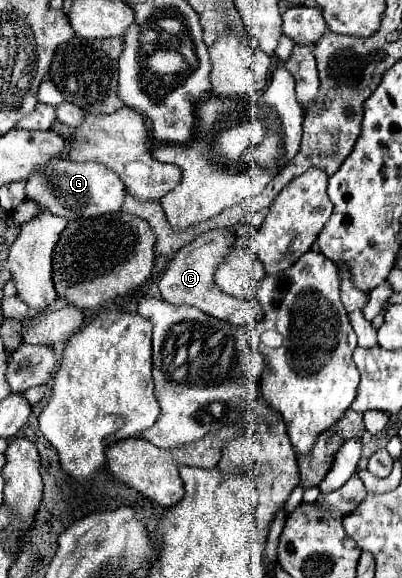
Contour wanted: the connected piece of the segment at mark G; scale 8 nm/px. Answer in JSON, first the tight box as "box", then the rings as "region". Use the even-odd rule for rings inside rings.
{"box":[27,156,125,220],"region":[[[67,156],[51,158],[41,170],[33,172],[27,178],[27,198],[37,202],[41,208],[49,210],[51,214],[63,216],[67,220],[77,218],[93,218],[101,214],[119,212],[123,198],[125,198],[125,186],[113,170],[99,162],[71,162]]]}

